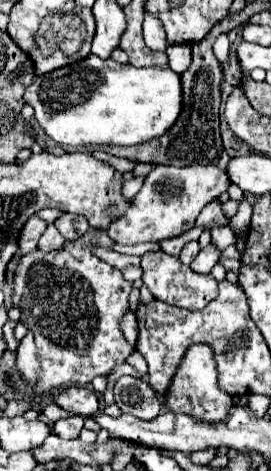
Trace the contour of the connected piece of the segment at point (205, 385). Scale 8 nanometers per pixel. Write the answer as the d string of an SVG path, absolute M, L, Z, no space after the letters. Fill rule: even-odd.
M192 345L188 349L176 377L170 385L170 395L166 397L166 407L174 413L188 413L198 421L218 423L228 415L228 409L232 407L234 399L220 391L216 385L216 363L212 361L212 349L208 345Z

